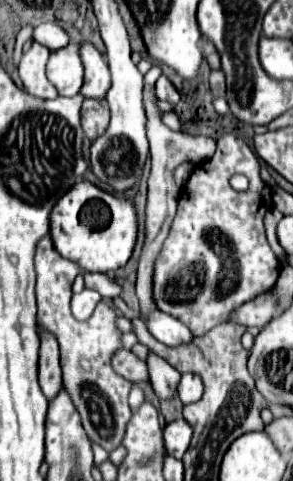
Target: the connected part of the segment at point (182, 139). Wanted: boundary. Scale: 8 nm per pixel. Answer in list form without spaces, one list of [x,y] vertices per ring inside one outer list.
[[[146,85],[144,87],[144,111],[146,111],[146,131],[148,131],[148,141],[150,141],[150,159],[152,159],[152,173],[148,177],[148,203],[146,203],[146,239],[140,255],[140,265],[138,265],[138,281],[136,281],[136,295],[140,299],[140,313],[142,319],[146,321],[146,313],[156,311],[158,307],[154,305],[154,295],[152,295],[152,277],[154,277],[154,261],[156,255],[162,249],[164,239],[170,233],[170,221],[174,221],[174,213],[178,207],[178,197],[180,189],[174,185],[174,169],[184,163],[193,161],[200,163],[214,155],[216,151],[216,141],[210,137],[192,137],[186,133],[174,133],[162,123],[162,109],[158,107],[158,97],[154,93],[154,87]]]

